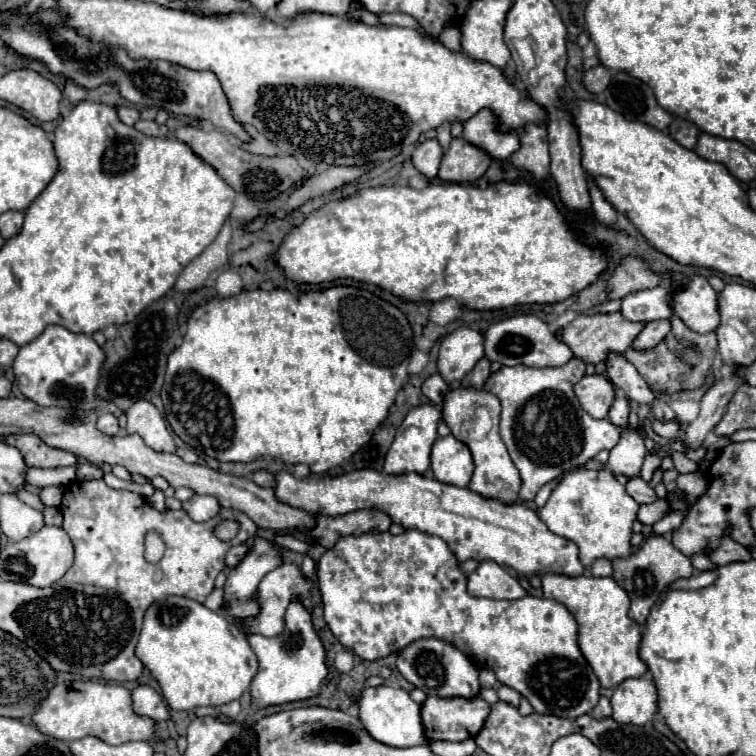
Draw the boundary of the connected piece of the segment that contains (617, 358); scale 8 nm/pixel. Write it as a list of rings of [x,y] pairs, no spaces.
[[[610,354],[608,360],[606,360],[606,366],[608,366],[608,376],[610,376],[612,384],[622,388],[632,402],[648,404],[648,406],[658,406],[664,412],[664,418],[662,418],[664,422],[678,422],[674,410],[666,402],[662,402],[662,400],[658,400],[654,396],[654,392],[648,388],[644,378],[636,372],[636,368],[624,356]]]

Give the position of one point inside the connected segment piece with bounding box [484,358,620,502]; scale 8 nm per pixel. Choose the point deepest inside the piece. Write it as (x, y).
(546, 431)

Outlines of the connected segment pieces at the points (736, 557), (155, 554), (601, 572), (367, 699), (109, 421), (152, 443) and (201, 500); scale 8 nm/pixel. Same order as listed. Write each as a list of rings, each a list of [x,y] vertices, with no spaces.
[[[724,534],[724,536],[720,538],[718,548],[708,550],[706,556],[708,556],[714,564],[718,564],[718,566],[724,566],[724,564],[730,564],[730,562],[750,560],[748,548],[744,548],[744,546],[738,544],[738,542],[734,542],[734,540],[730,538],[730,534]]]
[[[150,531],[145,536],[145,558],[149,562],[159,561],[165,552],[165,544],[157,532]]]
[[[600,558],[600,560],[596,560],[596,562],[590,566],[590,572],[592,572],[594,576],[600,576],[600,578],[610,576],[610,574],[612,574],[612,564],[610,564],[606,558]]]
[[[378,686],[378,688],[364,688],[360,694],[360,720],[364,728],[368,728],[370,736],[374,740],[380,740],[382,744],[392,744],[398,748],[418,746],[424,744],[424,726],[420,718],[420,706],[410,698],[410,694],[402,688],[390,688],[390,686]]]
[[[102,414],[98,418],[98,430],[108,434],[108,436],[116,436],[118,434],[118,420],[114,414]]]
[[[138,400],[126,410],[128,434],[138,434],[144,438],[148,448],[156,452],[176,452],[176,444],[166,428],[166,422],[158,408],[148,400]]]
[[[194,494],[190,502],[184,502],[184,510],[194,522],[204,522],[214,518],[220,512],[220,504],[214,496],[198,496]]]

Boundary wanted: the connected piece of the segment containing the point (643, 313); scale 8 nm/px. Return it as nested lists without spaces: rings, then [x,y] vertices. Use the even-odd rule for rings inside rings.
[[[656,286],[652,290],[632,292],[632,296],[624,296],[622,300],[622,316],[630,322],[654,322],[662,318],[670,318],[672,288]]]

